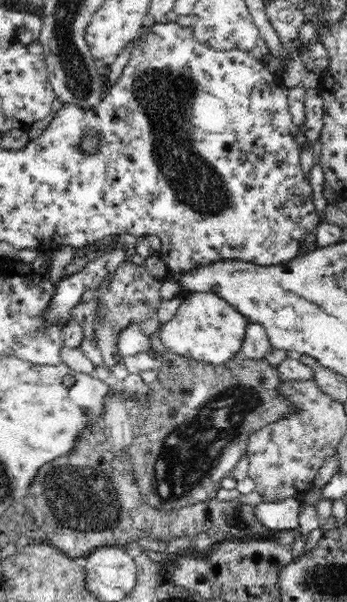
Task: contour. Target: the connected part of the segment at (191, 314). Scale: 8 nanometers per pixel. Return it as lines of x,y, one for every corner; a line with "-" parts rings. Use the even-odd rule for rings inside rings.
211,290
187,291
175,317
163,323
159,331
159,341
168,352
188,361
225,366
242,354
252,323
249,316
237,311
233,304

